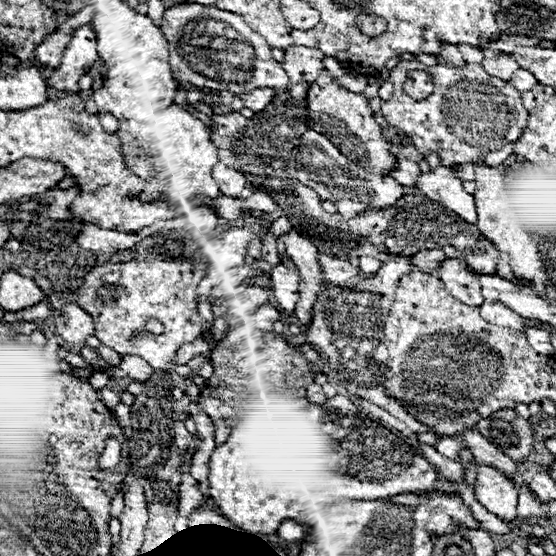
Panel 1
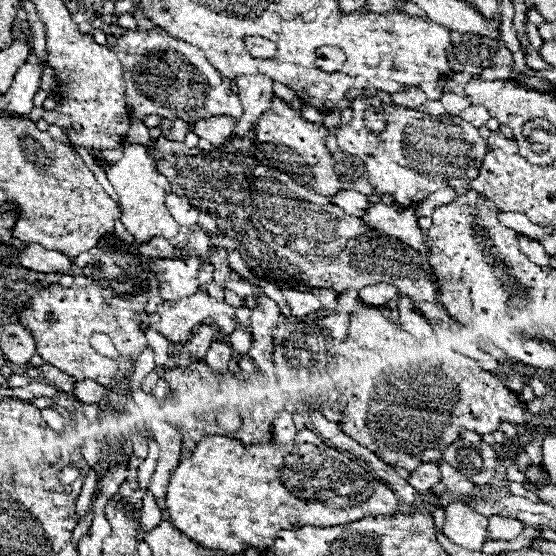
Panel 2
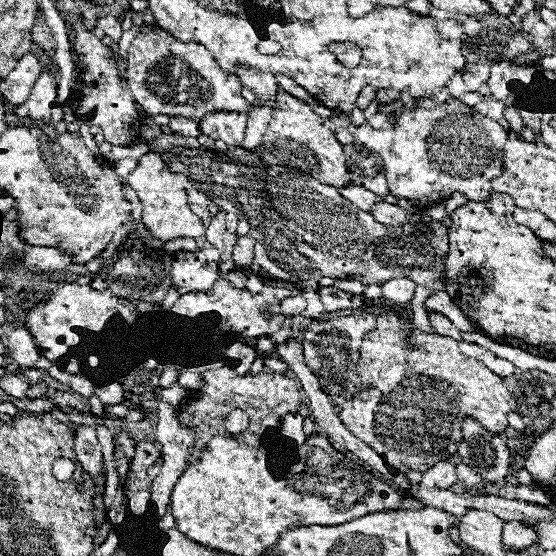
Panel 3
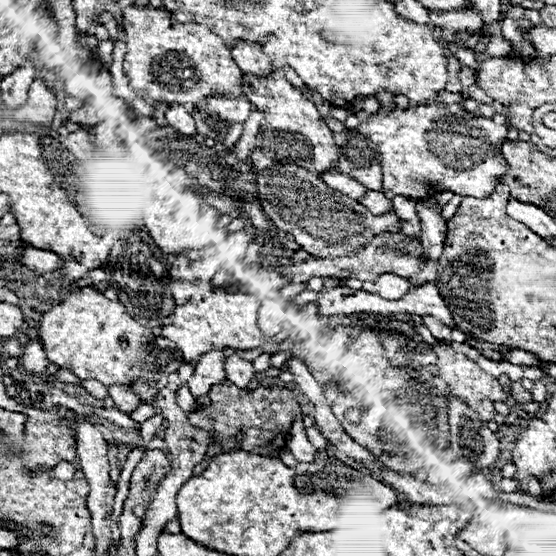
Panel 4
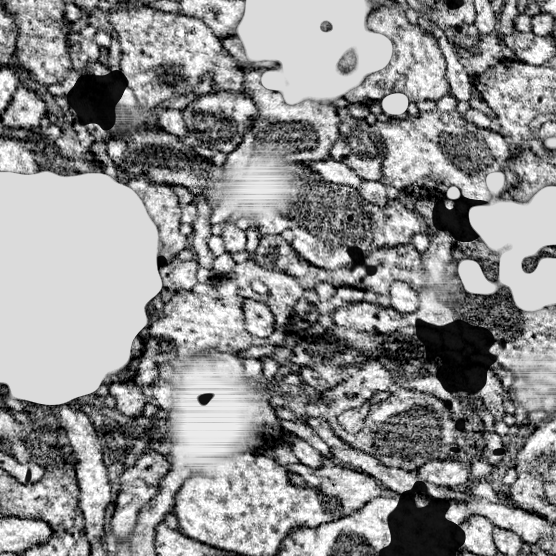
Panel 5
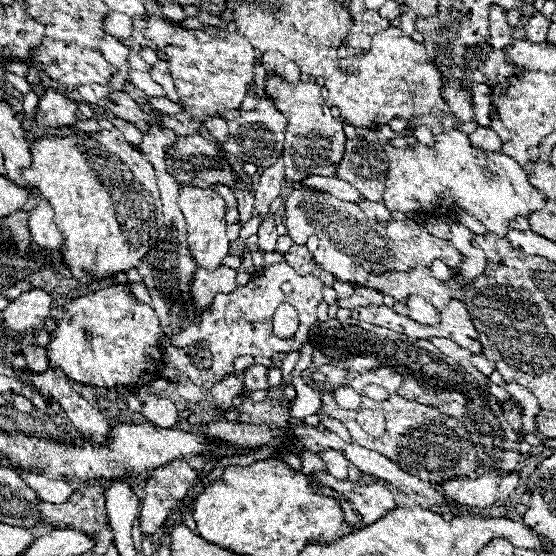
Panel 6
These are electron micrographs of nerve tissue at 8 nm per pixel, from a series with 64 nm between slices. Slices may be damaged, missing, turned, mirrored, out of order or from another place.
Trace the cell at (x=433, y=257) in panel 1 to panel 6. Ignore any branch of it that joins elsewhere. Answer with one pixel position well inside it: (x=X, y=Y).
(x=424, y=312)

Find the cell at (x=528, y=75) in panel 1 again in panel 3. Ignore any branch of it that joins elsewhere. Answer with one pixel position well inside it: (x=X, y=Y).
(x=490, y=108)

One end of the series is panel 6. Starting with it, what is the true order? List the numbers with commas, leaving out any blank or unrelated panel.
6, 5, 4, 3, 2, 1

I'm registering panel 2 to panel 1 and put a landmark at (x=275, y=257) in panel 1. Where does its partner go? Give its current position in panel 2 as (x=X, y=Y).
(x=229, y=289)

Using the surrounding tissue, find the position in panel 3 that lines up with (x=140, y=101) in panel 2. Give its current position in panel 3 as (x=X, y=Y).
(x=154, y=104)

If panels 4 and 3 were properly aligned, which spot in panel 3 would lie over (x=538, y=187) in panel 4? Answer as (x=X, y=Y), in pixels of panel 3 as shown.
(x=541, y=194)

